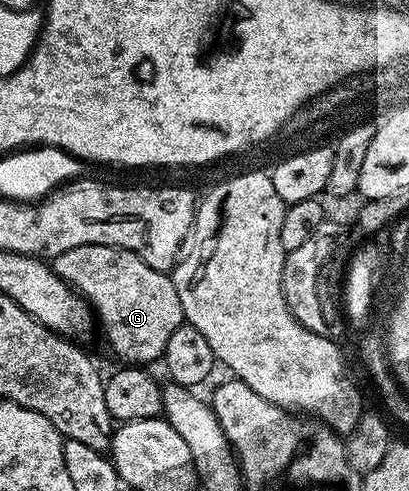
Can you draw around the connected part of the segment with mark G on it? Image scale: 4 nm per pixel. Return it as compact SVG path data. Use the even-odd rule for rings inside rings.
M98 243L79 245L51 261L54 273L84 297L115 354L129 365L153 365L164 356L167 341L185 318L172 278L151 269L135 253Z

